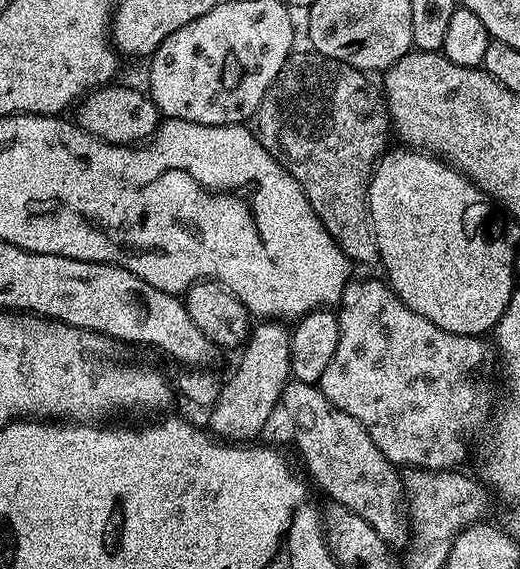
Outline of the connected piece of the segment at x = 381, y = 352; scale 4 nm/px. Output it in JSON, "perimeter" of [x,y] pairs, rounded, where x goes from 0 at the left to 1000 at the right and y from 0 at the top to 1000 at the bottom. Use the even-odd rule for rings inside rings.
{"perimeter":[[[737,490],[669,494],[648,548],[652,620],[625,645],[612,684],[694,743],[760,821],[888,819],[898,766],[946,717],[944,677],[927,656],[935,598],[848,582],[787,541]]]}

